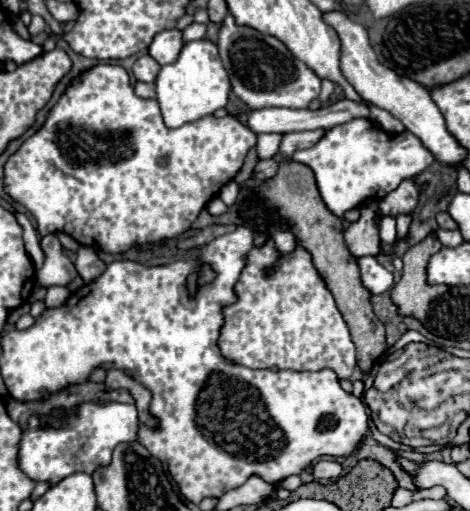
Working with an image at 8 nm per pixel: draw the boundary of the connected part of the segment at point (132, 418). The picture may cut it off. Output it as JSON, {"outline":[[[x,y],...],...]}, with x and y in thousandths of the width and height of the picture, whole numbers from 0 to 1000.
{"outline":[[[174,791],[153,818],[140,818],[132,806],[115,806],[115,814],[140,822],[132,841],[89,841],[81,818],[64,818],[64,838],[51,845],[43,865],[43,916],[77,943],[106,939],[119,947],[157,924],[196,928],[209,912],[234,908],[247,869],[289,861],[294,845],[294,806],[285,791]]]}

